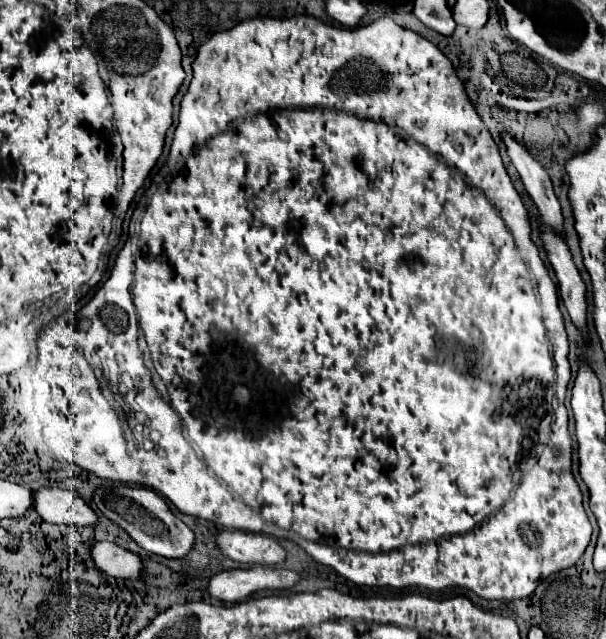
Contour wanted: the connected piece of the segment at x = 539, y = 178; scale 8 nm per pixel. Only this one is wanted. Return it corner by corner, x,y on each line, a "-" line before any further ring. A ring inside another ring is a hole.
511,136
505,138
505,144
509,150
509,158
515,164
517,172
525,184
525,190
529,192
529,196
533,198
533,202
537,204
537,208
541,212
543,224
551,226
551,230
555,230
555,234
561,234
561,238
565,238
561,206
553,192
553,184
551,184
547,172
529,156
525,146
517,144

